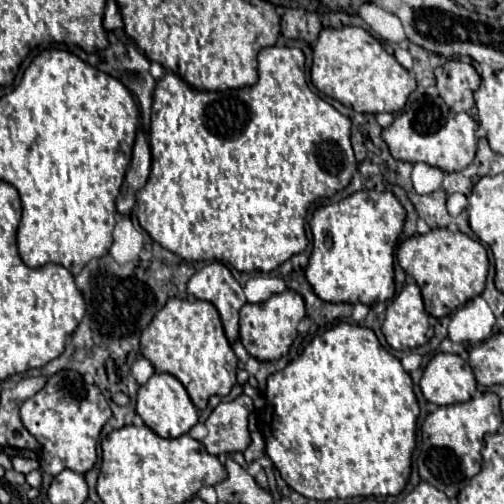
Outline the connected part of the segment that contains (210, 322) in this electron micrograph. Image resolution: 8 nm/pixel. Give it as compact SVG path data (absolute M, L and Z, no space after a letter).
M169 298L141 334L141 354L153 364L155 372L175 376L199 410L207 406L211 396L227 396L237 382L237 356L225 338L219 314L211 302Z

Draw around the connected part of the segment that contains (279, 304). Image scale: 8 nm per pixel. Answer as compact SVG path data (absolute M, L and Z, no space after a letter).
M293 290L275 294L261 304L245 304L241 308L241 344L259 362L279 360L289 352L289 346L297 338L301 318L305 318L305 304L303 298Z

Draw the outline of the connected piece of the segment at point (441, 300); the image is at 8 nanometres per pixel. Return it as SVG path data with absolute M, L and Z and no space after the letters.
M435 228L429 234L415 234L403 240L397 248L397 262L405 274L419 284L425 310L435 318L443 318L473 296L479 296L485 288L489 270L487 250L481 246L481 242L463 232L451 232L447 228Z

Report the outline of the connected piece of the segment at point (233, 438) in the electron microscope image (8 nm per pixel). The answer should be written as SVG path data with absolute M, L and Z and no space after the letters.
M239 400L221 402L205 420L207 436L203 444L207 452L213 456L243 452L251 442L247 428L249 412Z

